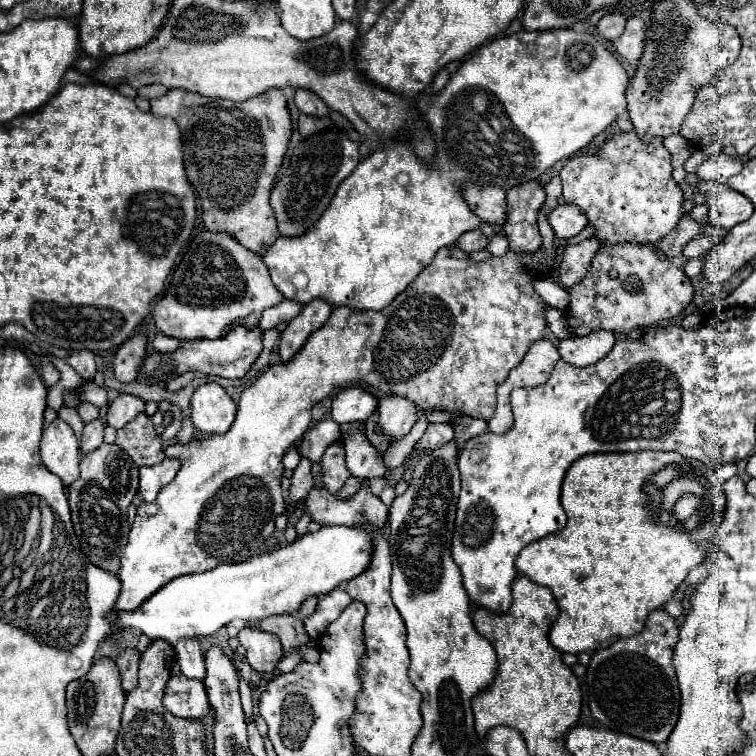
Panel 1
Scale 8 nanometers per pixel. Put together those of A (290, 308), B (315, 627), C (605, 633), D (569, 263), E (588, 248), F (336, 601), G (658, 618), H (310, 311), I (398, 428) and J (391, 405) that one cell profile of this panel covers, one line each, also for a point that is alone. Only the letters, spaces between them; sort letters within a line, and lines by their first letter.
A
B F
C
D E
G
H
I J

